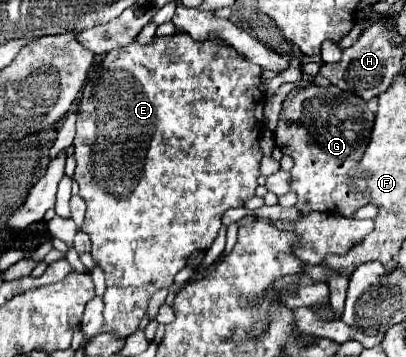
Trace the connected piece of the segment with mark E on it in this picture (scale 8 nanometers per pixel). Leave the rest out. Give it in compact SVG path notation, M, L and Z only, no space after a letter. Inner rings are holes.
M176 32L174 36L154 36L150 44L140 44L140 42L130 42L124 48L116 48L104 56L100 62L100 72L94 72L86 86L82 88L82 98L78 104L78 122L76 122L76 138L74 138L74 158L76 158L76 182L80 186L80 196L84 198L88 210L86 218L82 224L82 230L90 236L92 240L92 256L94 260L102 266L106 274L106 294L104 294L104 326L102 332L112 332L116 336L130 336L132 332L138 330L144 314L146 314L146 304L150 296L158 288L172 286L176 272L180 272L186 266L186 258L192 252L208 250L210 244L214 242L218 230L220 230L220 220L222 214L228 208L242 206L248 198L254 196L256 190L256 178L260 176L260 146L258 146L258 136L264 126L262 122L262 104L264 104L264 94L258 90L260 84L260 72L256 64L250 64L248 60L242 60L234 48L226 44L216 44L212 40L196 42L186 32Z

